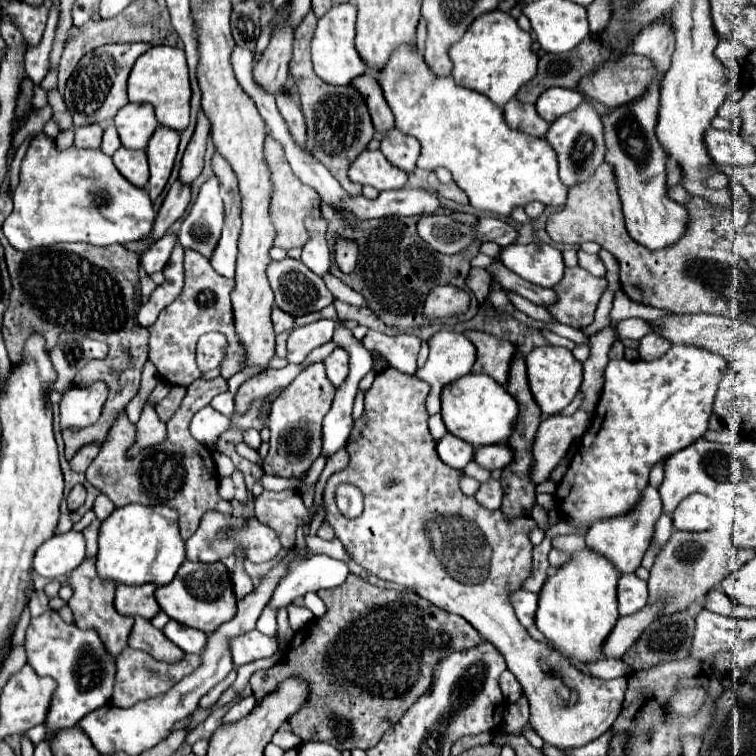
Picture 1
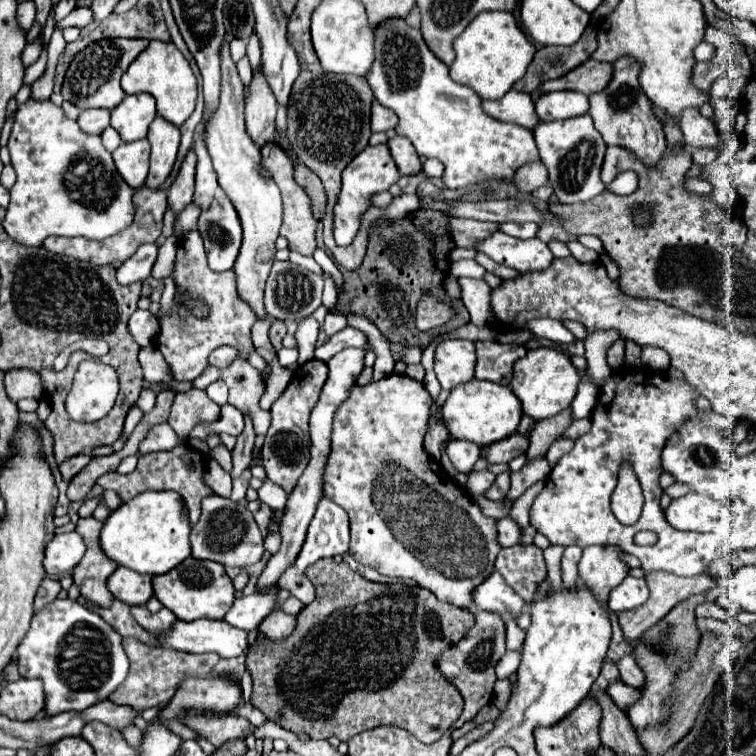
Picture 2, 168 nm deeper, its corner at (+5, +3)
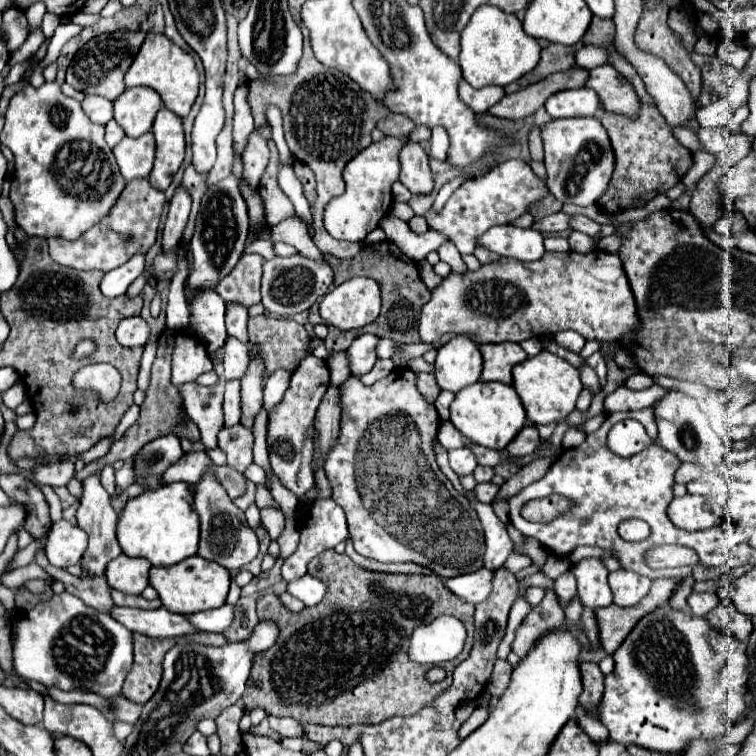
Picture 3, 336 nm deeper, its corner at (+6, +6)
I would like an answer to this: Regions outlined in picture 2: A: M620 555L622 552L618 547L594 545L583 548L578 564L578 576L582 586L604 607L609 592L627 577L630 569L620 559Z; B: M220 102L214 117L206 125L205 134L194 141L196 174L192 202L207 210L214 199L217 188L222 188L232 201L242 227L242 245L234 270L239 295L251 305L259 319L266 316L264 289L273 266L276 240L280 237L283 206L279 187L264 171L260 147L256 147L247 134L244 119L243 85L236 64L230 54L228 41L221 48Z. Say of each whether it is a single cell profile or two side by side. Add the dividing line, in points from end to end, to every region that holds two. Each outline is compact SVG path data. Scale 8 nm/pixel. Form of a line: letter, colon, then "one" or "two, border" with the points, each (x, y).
A: one
B: two, border (205, 133), (206, 149), (220, 187)

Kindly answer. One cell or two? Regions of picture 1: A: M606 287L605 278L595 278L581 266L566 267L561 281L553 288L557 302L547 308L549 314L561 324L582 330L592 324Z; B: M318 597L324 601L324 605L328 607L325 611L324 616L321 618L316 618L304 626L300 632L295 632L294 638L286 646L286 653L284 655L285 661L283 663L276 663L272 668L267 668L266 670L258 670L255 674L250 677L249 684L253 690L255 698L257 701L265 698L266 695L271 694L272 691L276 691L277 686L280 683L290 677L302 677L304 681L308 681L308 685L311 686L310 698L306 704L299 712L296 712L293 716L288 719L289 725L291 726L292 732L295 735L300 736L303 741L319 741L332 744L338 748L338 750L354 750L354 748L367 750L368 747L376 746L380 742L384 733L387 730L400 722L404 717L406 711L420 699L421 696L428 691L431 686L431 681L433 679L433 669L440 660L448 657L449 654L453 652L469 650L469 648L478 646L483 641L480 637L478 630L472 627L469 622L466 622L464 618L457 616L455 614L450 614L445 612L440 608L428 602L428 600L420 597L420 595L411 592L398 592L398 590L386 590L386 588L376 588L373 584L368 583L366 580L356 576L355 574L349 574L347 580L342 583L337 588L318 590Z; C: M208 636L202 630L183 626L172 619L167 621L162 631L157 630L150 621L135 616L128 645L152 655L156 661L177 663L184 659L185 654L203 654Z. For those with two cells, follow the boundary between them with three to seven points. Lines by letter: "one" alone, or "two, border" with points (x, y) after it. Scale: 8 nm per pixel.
A: one
B: one
C: two, border (161, 632), (173, 641), (185, 653)

